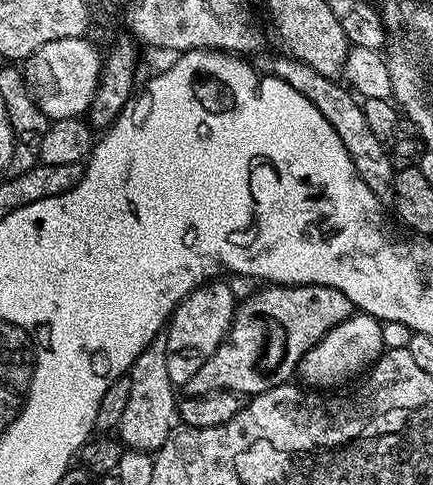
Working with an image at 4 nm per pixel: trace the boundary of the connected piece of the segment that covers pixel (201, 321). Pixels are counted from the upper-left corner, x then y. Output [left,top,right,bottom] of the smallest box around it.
[165,278,236,386]

